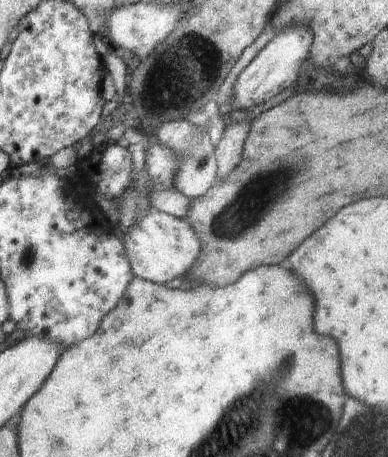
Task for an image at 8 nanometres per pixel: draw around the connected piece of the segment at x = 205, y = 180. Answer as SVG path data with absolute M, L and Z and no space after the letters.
M182 119L162 123L151 136L159 139L162 144L166 144L170 150L174 150L180 156L180 166L173 187L190 199L204 196L217 179L216 148L210 141L209 134L204 134L198 125Z

